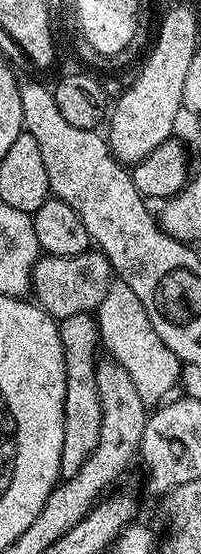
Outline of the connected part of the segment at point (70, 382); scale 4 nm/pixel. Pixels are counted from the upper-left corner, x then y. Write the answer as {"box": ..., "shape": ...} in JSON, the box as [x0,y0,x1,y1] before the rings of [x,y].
{"box":[58,313,100,477],"shape":[[[89,313],[68,315],[61,318],[58,326],[60,343],[64,351],[66,390],[64,391],[64,451],[60,451],[62,477],[76,475],[100,439],[100,391],[96,391],[96,367],[100,360],[98,322]]]}

